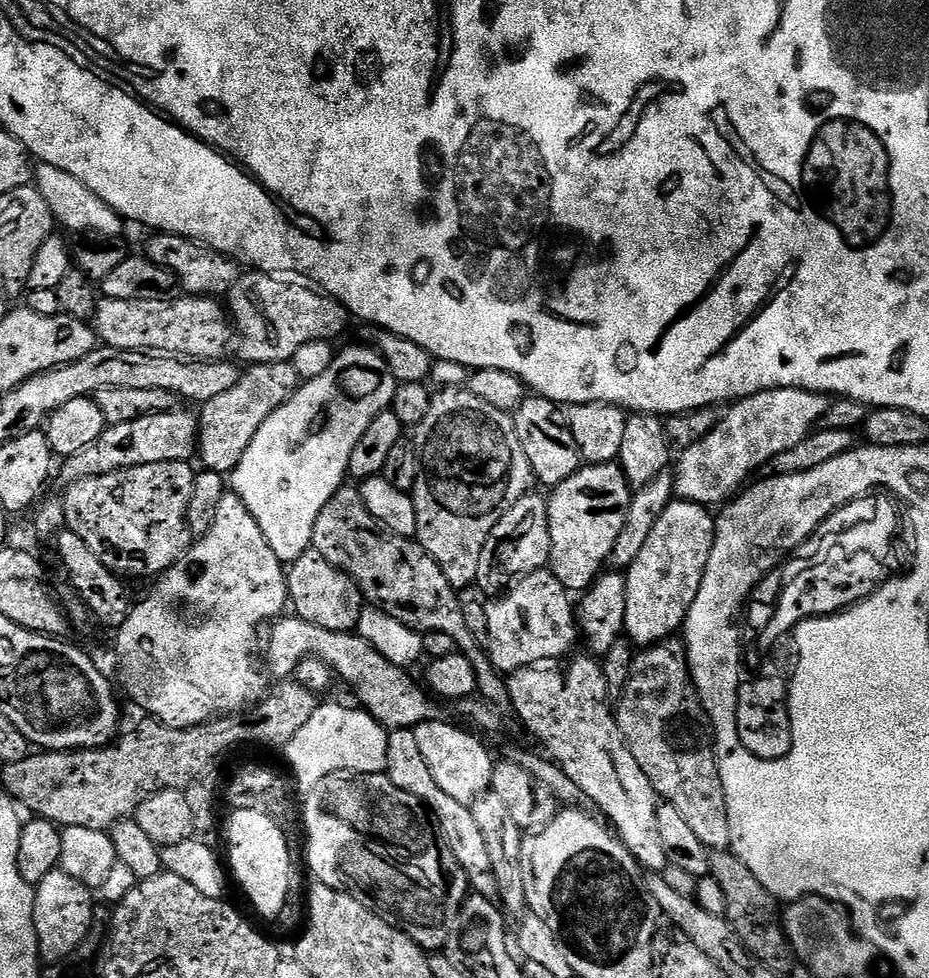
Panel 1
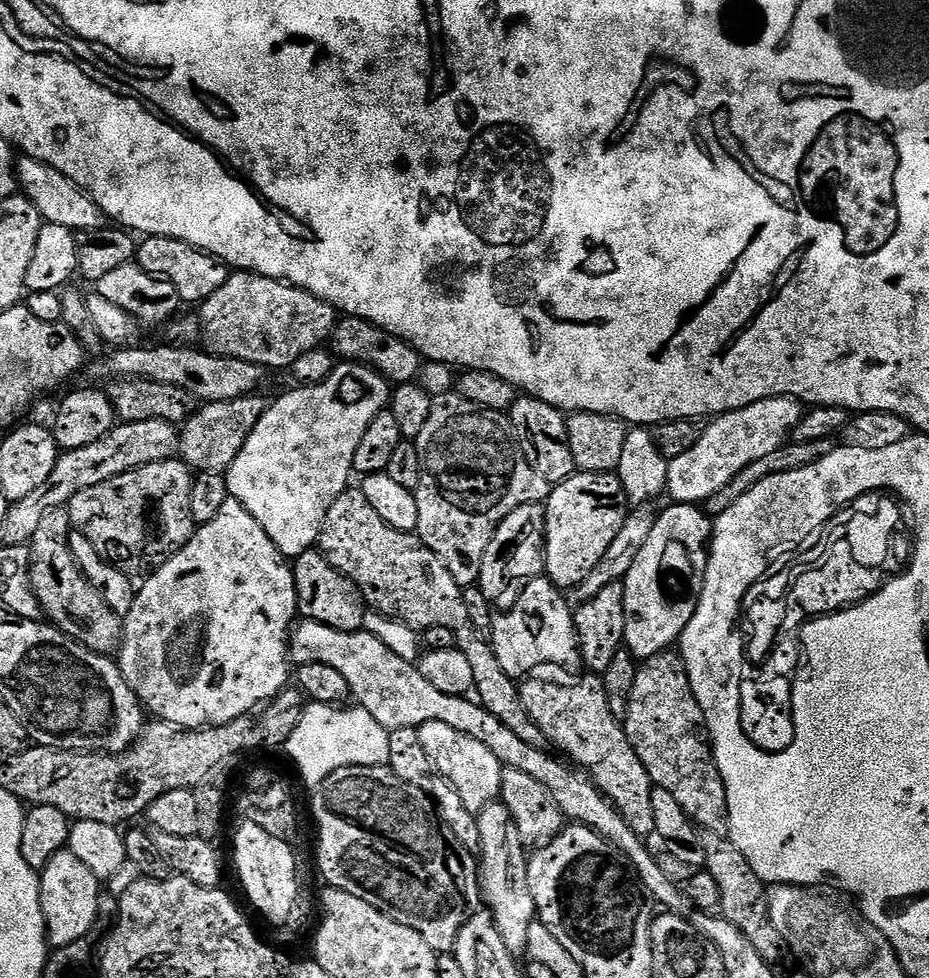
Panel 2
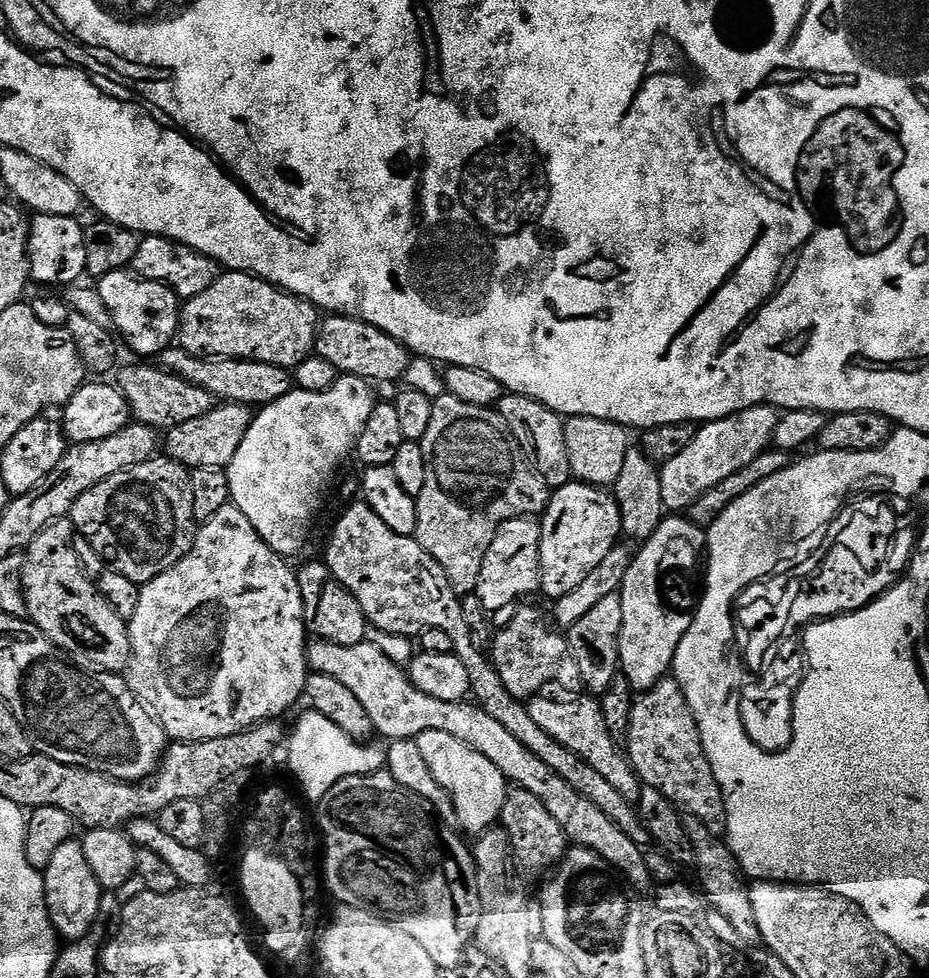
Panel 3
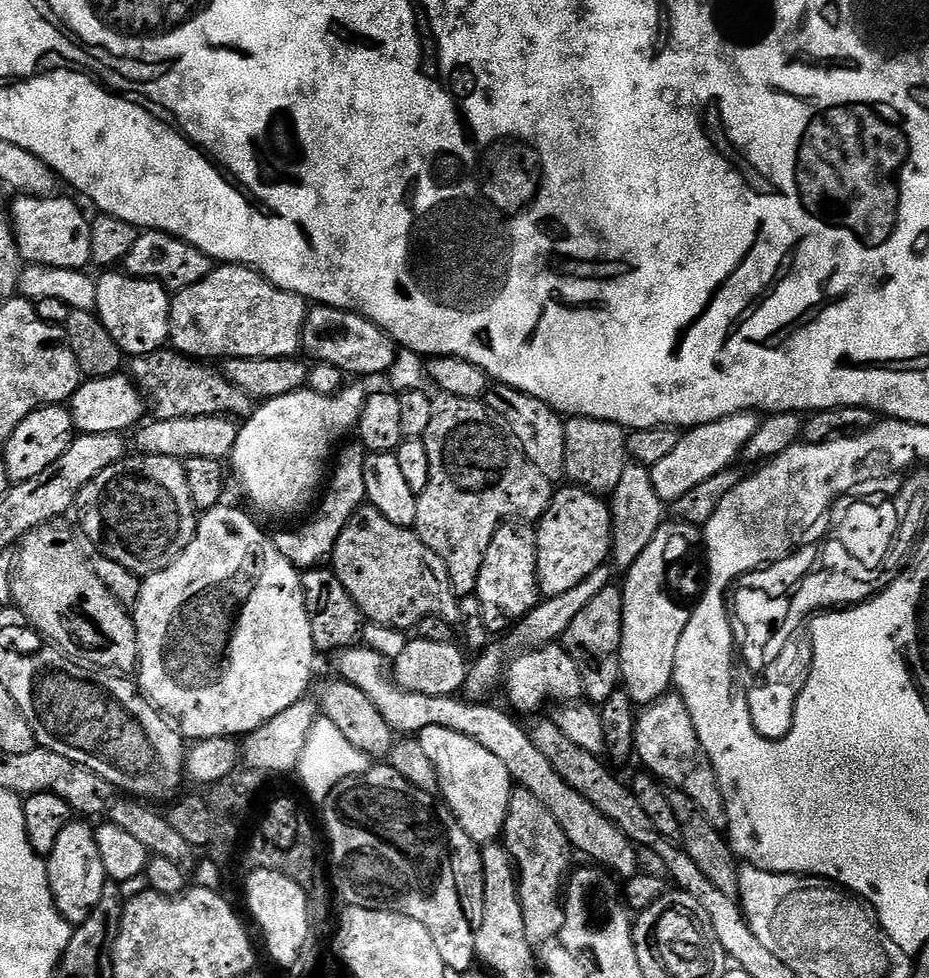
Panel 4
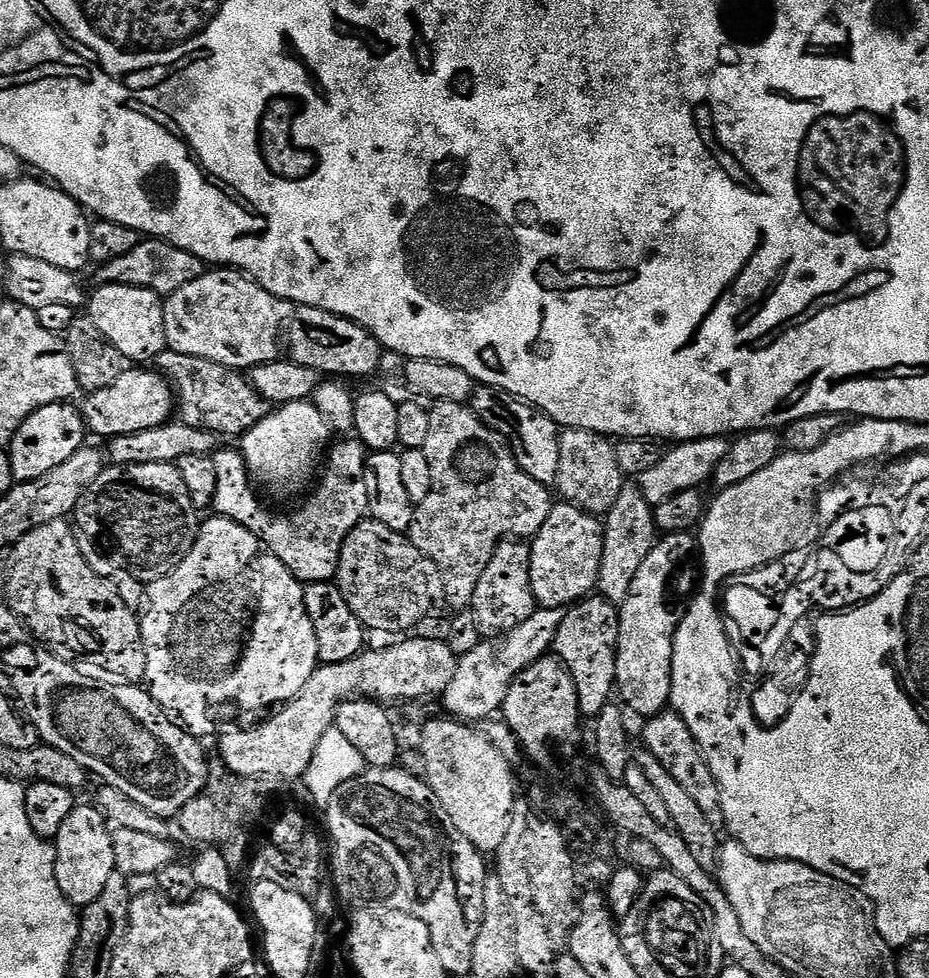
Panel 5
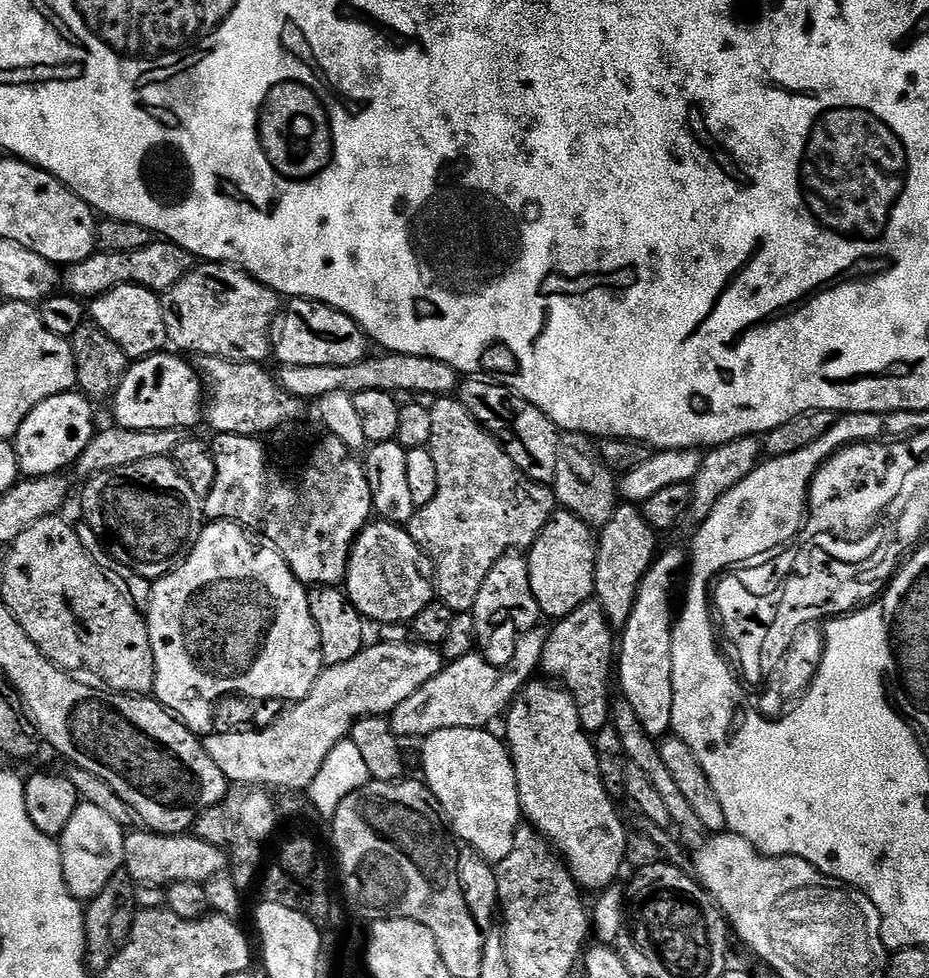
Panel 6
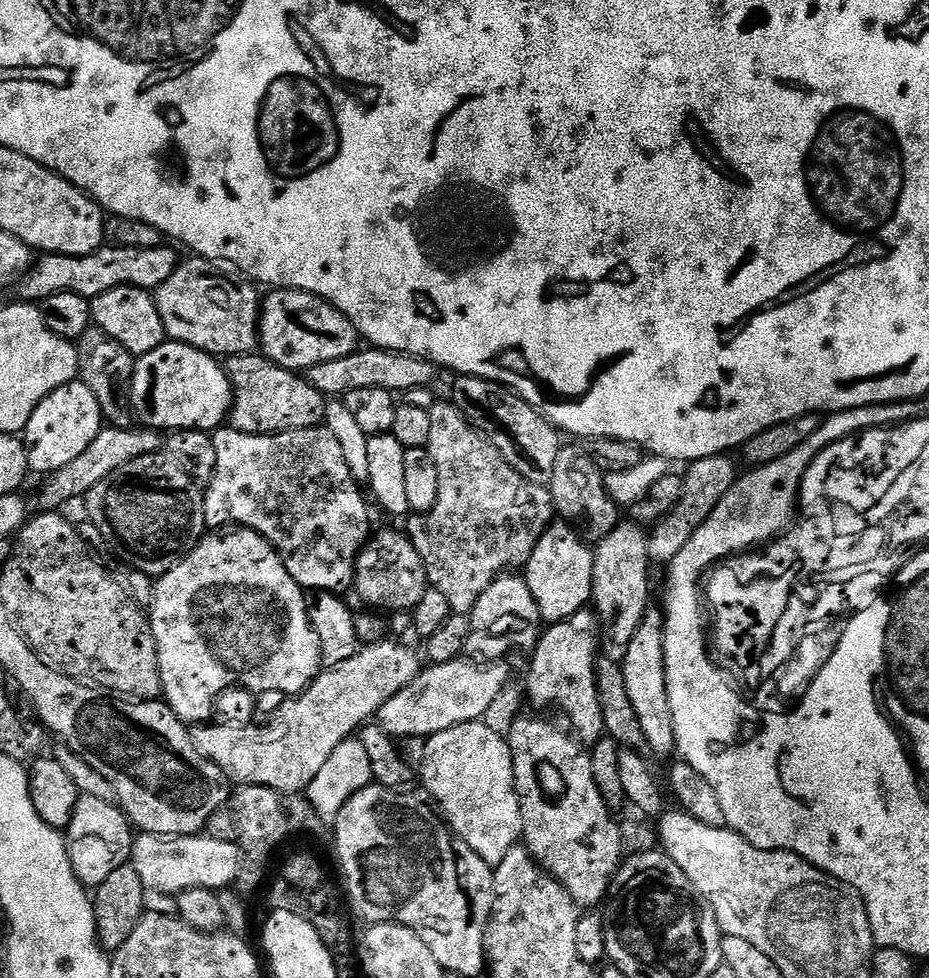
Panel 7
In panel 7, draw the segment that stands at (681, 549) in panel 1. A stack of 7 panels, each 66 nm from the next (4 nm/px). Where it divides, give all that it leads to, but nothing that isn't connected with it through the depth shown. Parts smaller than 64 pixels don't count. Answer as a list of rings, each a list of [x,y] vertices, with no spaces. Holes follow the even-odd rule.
[[[649,607],[642,626],[630,638],[623,649],[622,667],[626,678],[626,691],[638,713],[642,734],[646,734],[648,752],[656,756],[673,755],[676,752],[674,738],[674,714],[670,714],[670,694],[666,694],[666,662],[664,661],[664,614],[659,607]]]

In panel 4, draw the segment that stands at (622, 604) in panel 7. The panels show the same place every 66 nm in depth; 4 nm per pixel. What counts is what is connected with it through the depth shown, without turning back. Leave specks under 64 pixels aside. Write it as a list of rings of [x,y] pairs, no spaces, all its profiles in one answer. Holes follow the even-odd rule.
[[[629,462],[624,465],[618,486],[610,494],[610,507],[612,510],[610,560],[617,569],[620,567],[620,570],[626,570],[630,566],[634,566],[634,562],[638,562],[642,550],[646,550],[646,546],[650,546],[654,534],[658,534],[660,525],[665,523],[666,505],[662,498],[658,498],[658,492],[654,490],[651,471],[643,464]]]

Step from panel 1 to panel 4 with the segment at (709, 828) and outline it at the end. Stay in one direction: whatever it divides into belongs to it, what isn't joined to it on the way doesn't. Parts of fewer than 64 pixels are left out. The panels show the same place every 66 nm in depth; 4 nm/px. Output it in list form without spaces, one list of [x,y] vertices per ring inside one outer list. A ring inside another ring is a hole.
[[[669,694],[658,702],[647,705],[636,717],[635,755],[645,769],[669,789],[686,794],[712,825],[721,830],[728,827],[728,815],[724,809],[724,795],[718,786],[714,766],[698,742],[698,730],[686,710],[686,702],[679,694]]]

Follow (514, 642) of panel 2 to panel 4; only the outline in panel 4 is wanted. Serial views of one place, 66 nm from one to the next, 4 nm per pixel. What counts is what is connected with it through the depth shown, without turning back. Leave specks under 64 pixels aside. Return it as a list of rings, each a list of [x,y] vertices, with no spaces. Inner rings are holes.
[[[559,643],[536,646],[524,651],[528,652],[507,661],[502,681],[503,691],[508,691],[513,713],[536,712],[547,700],[576,702],[584,696],[584,673],[581,665]]]

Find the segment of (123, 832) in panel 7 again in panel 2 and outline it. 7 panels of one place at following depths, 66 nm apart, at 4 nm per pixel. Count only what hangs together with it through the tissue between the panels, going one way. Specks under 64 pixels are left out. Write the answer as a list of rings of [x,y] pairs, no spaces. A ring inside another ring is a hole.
[[[62,851],[58,854],[54,854],[54,858],[50,858],[50,862],[47,866],[39,873],[40,877],[40,897],[42,898],[42,914],[44,915],[44,921],[46,922],[46,930],[48,931],[48,943],[53,949],[59,948],[71,948],[72,945],[81,943],[85,938],[84,935],[91,930],[92,927],[97,927],[98,921],[96,915],[98,914],[98,902],[102,895],[102,881],[100,881],[91,870],[87,869],[82,862],[78,862],[78,858],[74,858],[74,854],[70,851]]]

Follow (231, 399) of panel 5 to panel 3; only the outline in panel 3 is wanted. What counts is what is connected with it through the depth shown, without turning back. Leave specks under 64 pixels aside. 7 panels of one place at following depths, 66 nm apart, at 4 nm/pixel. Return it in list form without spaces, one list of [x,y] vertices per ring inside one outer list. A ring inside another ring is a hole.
[[[136,363],[140,364],[128,364],[124,369],[121,367],[115,373],[117,376],[114,376],[120,393],[128,403],[131,419],[135,423],[157,430],[167,430],[174,426],[182,426],[182,422],[190,422],[190,418],[202,418],[202,414],[206,414],[214,407],[213,396],[202,390],[202,386],[194,386],[186,382],[186,378],[175,376],[155,363]]]

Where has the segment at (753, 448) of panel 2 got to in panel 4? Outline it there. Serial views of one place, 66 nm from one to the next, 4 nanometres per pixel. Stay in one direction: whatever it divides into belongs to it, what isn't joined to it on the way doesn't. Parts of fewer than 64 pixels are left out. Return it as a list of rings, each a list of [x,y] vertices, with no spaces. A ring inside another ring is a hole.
[[[739,412],[718,422],[687,429],[671,454],[650,469],[658,498],[662,498],[665,505],[670,506],[696,486],[702,486],[702,482],[710,482],[714,474],[722,474],[733,467],[737,463],[735,460],[739,461],[743,457],[744,447],[750,442],[750,438],[754,438],[760,422],[761,417],[755,412]]]

